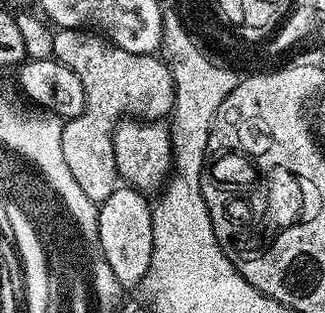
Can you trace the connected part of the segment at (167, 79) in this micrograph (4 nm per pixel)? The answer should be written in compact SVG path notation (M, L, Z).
M60 30L54 31L55 35L51 38L51 50L50 53L53 58L63 64L66 68L74 73L81 80L81 85L84 88L84 110L76 118L66 119L67 130L63 134L63 152L67 157L67 167L69 173L73 175L73 180L77 180L77 183L81 186L81 192L85 192L89 196L89 200L93 200L96 204L100 204L109 199L110 194L120 185L121 179L119 176L119 169L115 163L114 157L109 156L109 135L114 131L117 123L120 120L126 119L128 116L142 116L147 120L161 120L167 115L170 115L175 108L175 81L171 75L171 67L163 61L162 57L155 54L138 54L137 52L125 52L125 48L120 46L114 46L113 43L107 41L101 34L94 33L90 30Z

